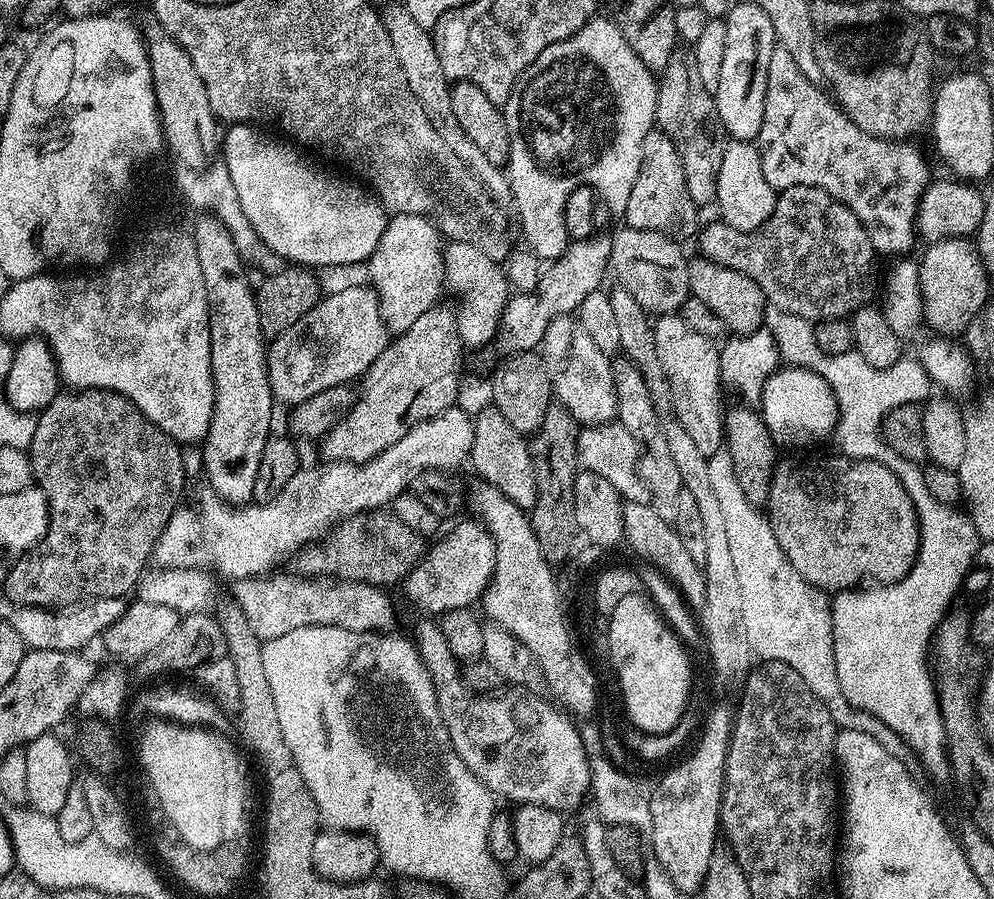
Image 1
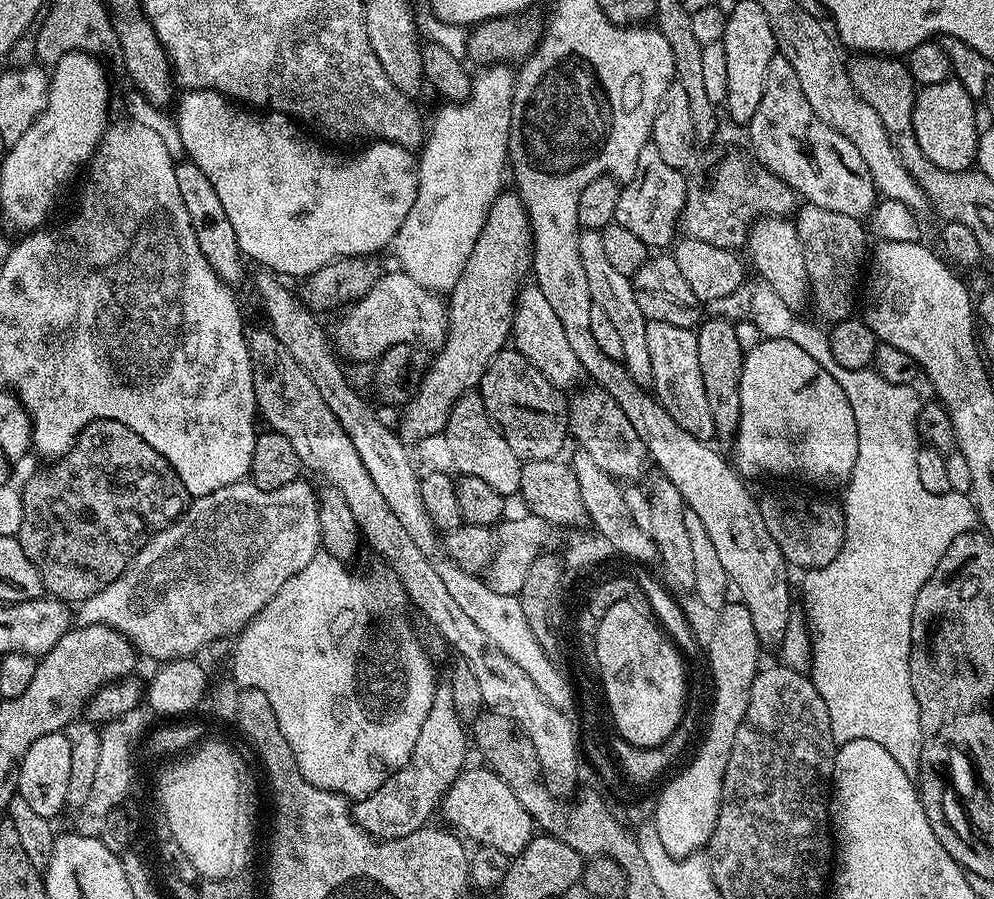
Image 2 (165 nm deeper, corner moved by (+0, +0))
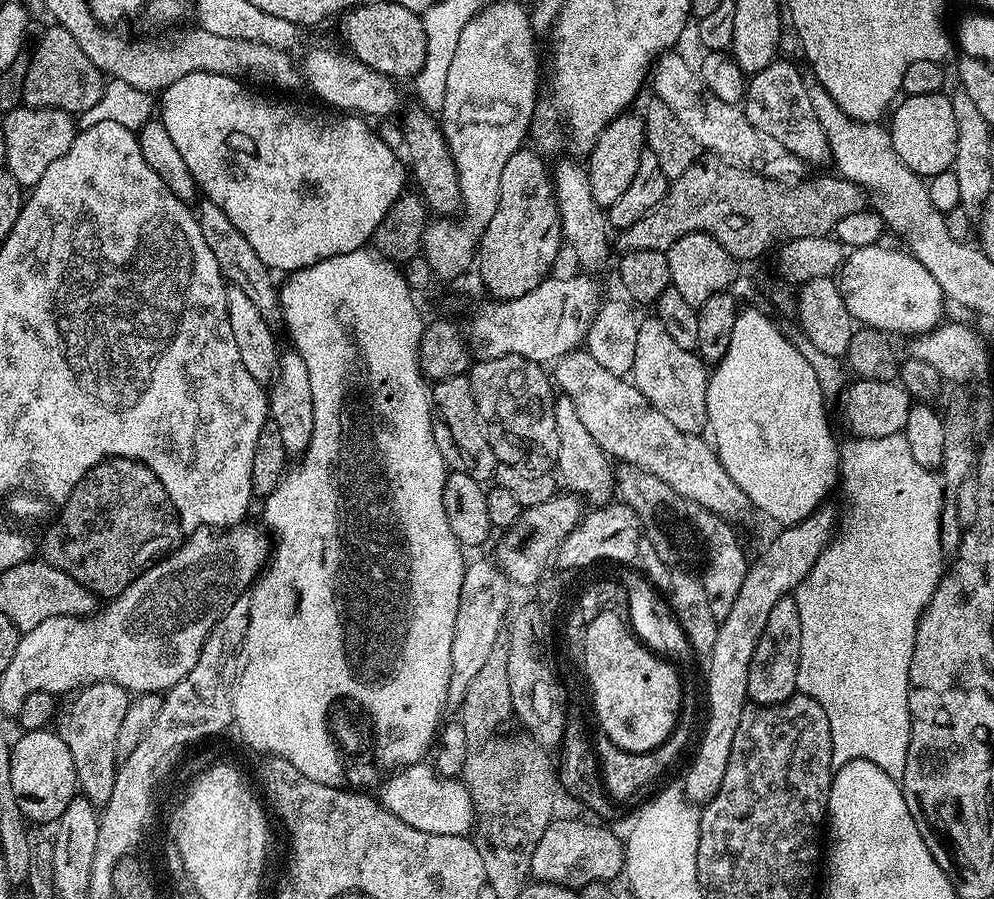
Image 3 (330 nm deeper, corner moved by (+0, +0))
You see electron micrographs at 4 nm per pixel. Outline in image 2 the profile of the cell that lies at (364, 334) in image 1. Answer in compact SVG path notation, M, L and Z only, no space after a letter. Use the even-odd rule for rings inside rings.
M402 270L385 271L383 278L374 282L374 286L360 300L355 301L347 309L349 311L340 320L336 328L335 345L344 350L345 354L352 360L369 360L375 362L380 355L390 346L402 346L403 344L414 344L425 350L439 350L444 345L444 339L448 333L448 309L445 301L439 295L414 282L410 274Z

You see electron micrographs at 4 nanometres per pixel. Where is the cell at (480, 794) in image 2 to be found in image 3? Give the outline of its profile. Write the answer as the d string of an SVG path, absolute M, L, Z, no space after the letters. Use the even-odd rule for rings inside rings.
M428 762L409 764L401 767L384 784L384 789L378 792L380 805L390 814L402 818L406 826L414 826L414 830L426 830L426 834L450 834L451 836L468 836L473 831L476 819L476 807L472 804L472 795L463 779L442 776Z

